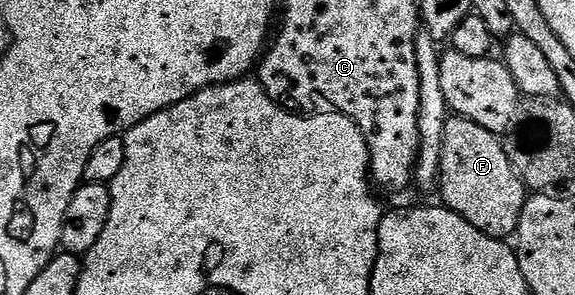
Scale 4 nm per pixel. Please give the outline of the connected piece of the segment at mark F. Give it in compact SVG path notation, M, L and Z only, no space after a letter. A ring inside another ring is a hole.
M451 116L443 128L443 156L439 179L440 201L455 211L467 224L492 238L509 240L516 235L525 207L527 189L511 168L505 143L498 135L479 128L466 118Z

